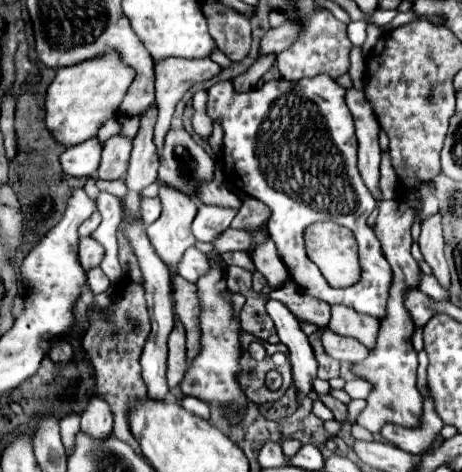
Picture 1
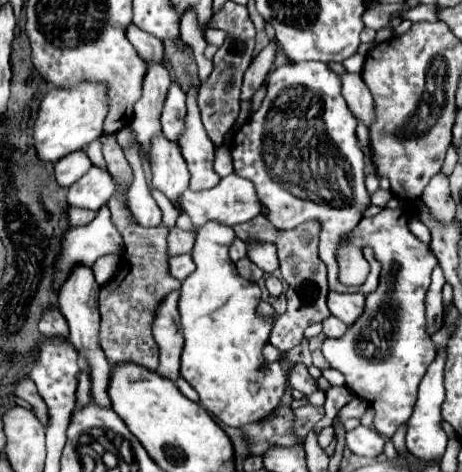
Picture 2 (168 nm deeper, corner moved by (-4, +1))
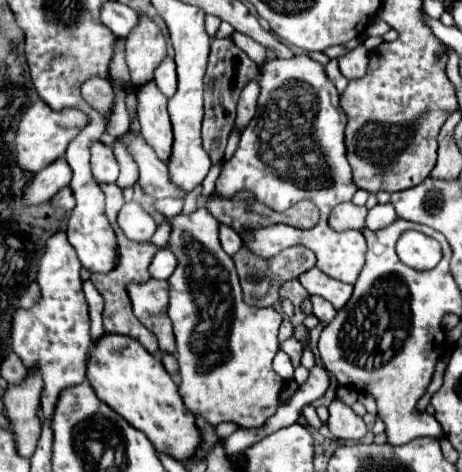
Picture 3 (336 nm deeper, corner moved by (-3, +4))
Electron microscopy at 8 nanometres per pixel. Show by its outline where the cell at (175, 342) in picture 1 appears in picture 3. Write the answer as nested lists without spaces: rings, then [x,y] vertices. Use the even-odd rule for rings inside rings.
[[[150,280],[150,282],[144,282],[142,286],[130,284],[128,294],[132,300],[132,308],[136,310],[134,312],[136,318],[156,334],[160,352],[174,354],[176,352],[174,332],[172,332],[170,316],[166,314],[168,282],[166,280]]]

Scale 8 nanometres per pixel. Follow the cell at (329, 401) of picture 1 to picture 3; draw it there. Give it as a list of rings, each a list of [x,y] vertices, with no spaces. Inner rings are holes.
[[[288,338],[286,342],[282,342],[280,344],[280,348],[290,356],[290,360],[292,360],[292,366],[294,368],[298,368],[300,366],[300,358],[302,358],[302,344],[298,342],[298,340],[294,340],[294,338]]]

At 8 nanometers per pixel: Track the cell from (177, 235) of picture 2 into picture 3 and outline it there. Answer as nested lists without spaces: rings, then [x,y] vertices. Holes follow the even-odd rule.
[[[202,185],[197,186],[192,190],[184,200],[183,213],[190,214],[196,210],[196,198],[202,193]]]

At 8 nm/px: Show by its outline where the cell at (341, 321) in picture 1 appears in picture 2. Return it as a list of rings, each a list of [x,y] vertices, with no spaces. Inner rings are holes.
[[[329,291],[327,295],[327,307],[331,315],[339,317],[345,325],[351,325],[361,313],[363,313],[363,293],[335,293]]]

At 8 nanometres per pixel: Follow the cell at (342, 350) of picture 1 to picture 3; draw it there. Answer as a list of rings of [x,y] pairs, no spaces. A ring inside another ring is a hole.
[[[312,296],[312,304],[314,304],[314,316],[316,316],[320,322],[332,322],[332,320],[334,320],[336,310],[330,306],[330,302],[326,302],[324,298]]]

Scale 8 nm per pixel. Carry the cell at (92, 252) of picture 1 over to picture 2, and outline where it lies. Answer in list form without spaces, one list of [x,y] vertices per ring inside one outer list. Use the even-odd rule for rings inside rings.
[[[77,267],[71,277],[65,281],[65,285],[61,287],[59,293],[59,309],[63,313],[63,317],[69,323],[69,339],[71,343],[79,349],[81,355],[85,355],[89,369],[91,369],[91,379],[93,379],[93,401],[99,405],[111,405],[109,397],[107,397],[107,381],[109,381],[109,373],[111,373],[111,365],[105,357],[105,353],[99,347],[99,305],[97,305],[97,297],[99,297],[99,285],[93,277],[93,271],[89,267]]]

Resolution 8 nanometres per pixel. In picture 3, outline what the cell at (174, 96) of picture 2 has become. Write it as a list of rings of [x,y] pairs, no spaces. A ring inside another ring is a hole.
[[[166,56],[166,58],[162,60],[162,64],[158,66],[158,70],[156,70],[156,74],[154,74],[154,80],[156,80],[160,92],[162,92],[166,98],[174,96],[178,82],[176,82],[176,66],[174,66],[174,60],[172,60],[172,58]]]

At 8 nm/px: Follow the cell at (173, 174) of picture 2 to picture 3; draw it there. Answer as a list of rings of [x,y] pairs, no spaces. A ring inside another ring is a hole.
[[[150,82],[142,86],[136,94],[138,98],[138,122],[142,126],[142,136],[146,144],[156,152],[156,156],[168,164],[172,156],[172,124],[166,112],[166,98],[160,94],[158,86]]]

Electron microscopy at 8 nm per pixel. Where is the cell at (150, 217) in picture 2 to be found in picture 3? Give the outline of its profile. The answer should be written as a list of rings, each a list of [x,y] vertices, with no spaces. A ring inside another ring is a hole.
[[[128,202],[122,206],[118,214],[118,226],[134,242],[150,240],[156,230],[156,222],[138,202]]]

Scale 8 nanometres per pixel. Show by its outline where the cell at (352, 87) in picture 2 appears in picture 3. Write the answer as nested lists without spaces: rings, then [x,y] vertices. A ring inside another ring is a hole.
[[[358,46],[350,50],[346,56],[338,58],[338,62],[340,62],[340,72],[348,80],[360,80],[368,66],[368,50],[364,46]]]

